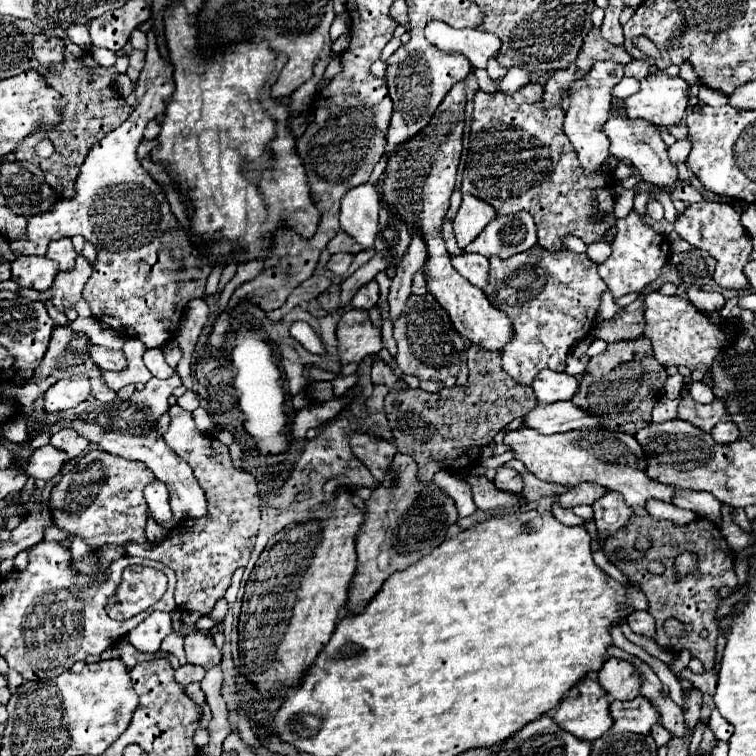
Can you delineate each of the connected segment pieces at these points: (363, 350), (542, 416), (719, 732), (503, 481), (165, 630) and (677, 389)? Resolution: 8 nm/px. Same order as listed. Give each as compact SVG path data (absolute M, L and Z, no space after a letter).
M351 309L343 313L337 325L337 339L341 343L339 353L343 365L361 361L363 357L375 355L383 349L381 329L371 323L369 311L363 309Z
M561 401L561 403L551 403L545 407L537 405L525 417L525 425L549 435L583 429L583 427L595 429L595 427L599 427L599 419L589 415L587 411L581 411L579 407L575 407L573 401Z
M713 709L713 713L711 713L709 727L713 729L713 733L717 735L719 741L727 741L731 737L731 733L733 733L733 725L717 709Z
M505 465L497 469L497 477L493 479L493 483L499 491L507 491L507 493L515 493L515 495L521 495L521 491L523 491L521 475Z
M153 611L141 625L137 625L129 635L129 643L141 653L157 653L161 641L171 633L171 615Z
M675 373L675 375L667 377L667 381L665 381L665 387L663 387L663 393L665 393L665 397L669 397L669 399L679 399L679 393L681 393L681 387L683 387L683 385L685 385L685 379L683 379L683 375Z

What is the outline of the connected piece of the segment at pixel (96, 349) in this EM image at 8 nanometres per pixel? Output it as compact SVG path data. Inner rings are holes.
M91 345L91 359L103 371L123 371L127 367L127 359L125 359L123 351L105 349L99 345Z

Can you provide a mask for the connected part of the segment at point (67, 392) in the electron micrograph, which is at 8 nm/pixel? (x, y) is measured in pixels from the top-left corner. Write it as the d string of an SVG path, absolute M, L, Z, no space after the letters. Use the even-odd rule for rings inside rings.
M73 375L67 379L59 379L47 393L45 393L45 409L49 413L67 411L77 407L91 395L89 375Z

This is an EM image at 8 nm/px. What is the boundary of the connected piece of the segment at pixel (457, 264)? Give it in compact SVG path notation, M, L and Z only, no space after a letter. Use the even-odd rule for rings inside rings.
M463 253L453 259L453 267L457 273L461 273L467 281L477 285L479 289L487 287L487 277L489 277L489 259L477 253Z

